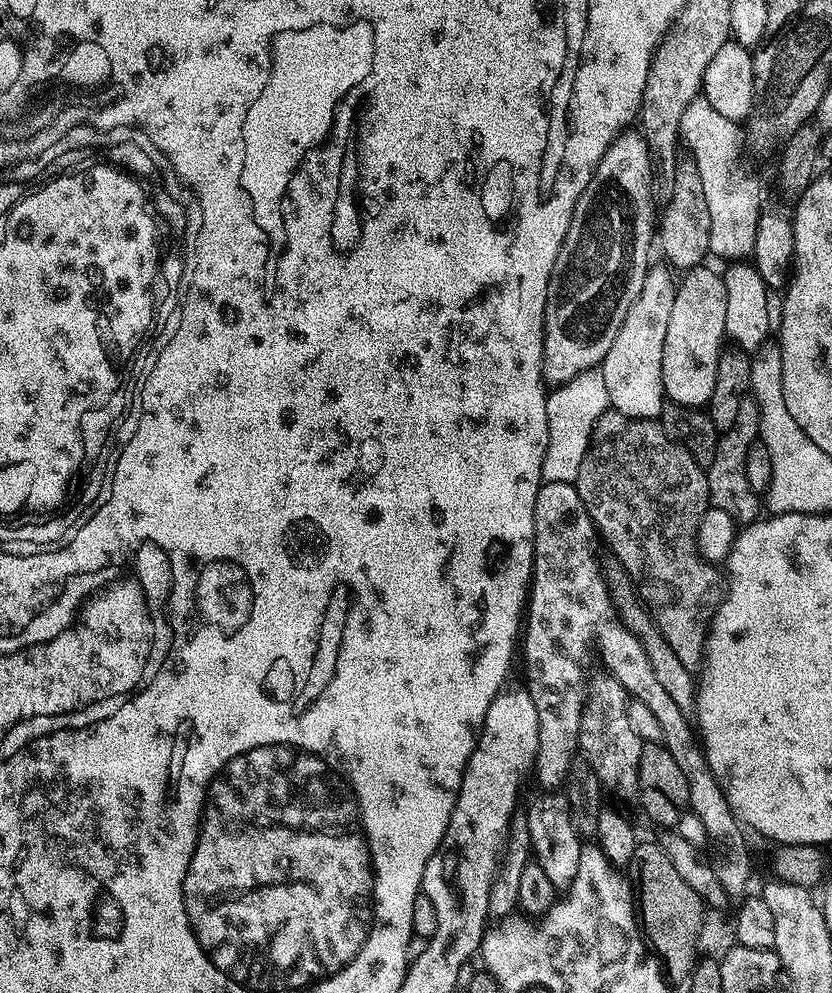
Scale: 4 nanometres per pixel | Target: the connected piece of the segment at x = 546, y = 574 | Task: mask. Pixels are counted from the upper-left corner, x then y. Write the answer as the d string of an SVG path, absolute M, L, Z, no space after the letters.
M541 483L538 498L534 498L532 582L526 601L526 623L522 628L524 674L528 678L526 690L534 702L534 710L538 710L534 777L544 790L559 789L568 779L572 757L578 752L586 691L586 675L580 663L584 660L584 644L597 640L611 675L657 715L664 731L663 743L670 754L674 754L674 762L678 762L690 785L688 806L691 815L700 819L700 828L708 839L707 855L714 874L718 874L718 882L722 882L728 898L743 897L749 891L748 879L752 876L752 860L744 841L745 829L730 810L722 786L718 786L714 774L708 771L708 759L689 717L658 683L654 666L650 666L650 658L646 658L640 639L620 623L601 561L596 561L596 538L598 542L598 529L575 483Z

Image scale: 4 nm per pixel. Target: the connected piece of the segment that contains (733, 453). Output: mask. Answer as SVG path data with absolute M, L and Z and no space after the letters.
M746 398L742 402L742 407L738 409L734 426L730 426L730 430L719 433L714 450L714 462L710 462L706 470L711 507L726 510L726 514L730 514L730 518L740 526L752 523L762 512L761 497L752 489L746 478L746 450L750 450L750 446L757 443L759 435L760 411L755 400Z

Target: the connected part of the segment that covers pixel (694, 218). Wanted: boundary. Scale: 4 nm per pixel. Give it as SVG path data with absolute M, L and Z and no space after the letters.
M691 158L681 159L677 163L676 177L667 200L664 213L658 216L658 248L664 251L663 259L678 270L703 265L704 256L709 255L710 211L706 206L705 195L702 194L702 181Z

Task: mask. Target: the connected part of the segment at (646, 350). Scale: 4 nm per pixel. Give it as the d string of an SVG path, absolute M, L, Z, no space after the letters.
M655 263L649 267L642 290L635 299L634 306L627 312L614 345L607 351L606 358L600 365L603 380L620 380L620 384L606 384L606 390L608 395L620 392L611 407L628 417L657 419L666 403L662 382L662 344L665 341L678 284L673 276L673 269L669 265L660 264Z

